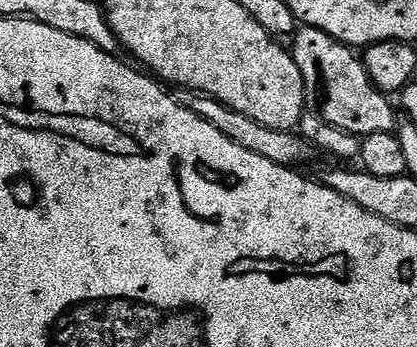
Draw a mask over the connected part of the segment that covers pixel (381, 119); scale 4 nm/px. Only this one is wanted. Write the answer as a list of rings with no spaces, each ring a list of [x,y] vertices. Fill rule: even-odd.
[[[301,26],[292,37],[291,51],[299,74],[303,74],[305,103],[323,122],[331,122],[331,126],[339,126],[339,130],[347,130],[358,138],[396,129],[399,116],[389,105],[390,97],[377,90],[367,74],[364,59],[358,53],[356,56],[350,45],[341,44],[318,28]]]

